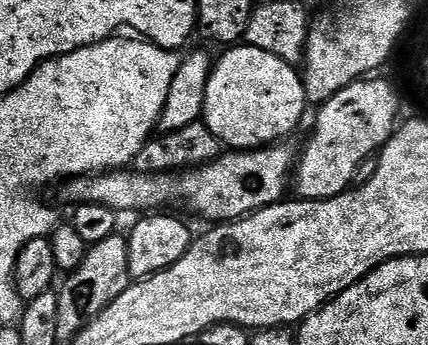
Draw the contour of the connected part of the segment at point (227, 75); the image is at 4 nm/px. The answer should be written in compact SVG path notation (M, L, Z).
M245 42L223 52L226 53L214 60L208 94L204 94L202 120L208 130L216 134L219 145L230 150L253 150L285 141L308 109L306 85L299 69Z

